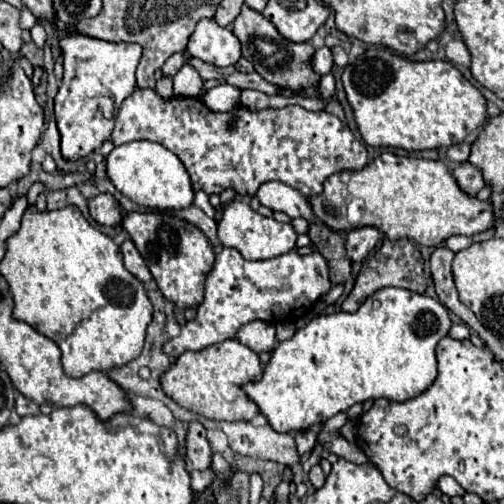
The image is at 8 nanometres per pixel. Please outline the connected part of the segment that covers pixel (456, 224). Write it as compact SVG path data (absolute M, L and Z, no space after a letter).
M385 152L357 172L333 174L325 180L325 190L309 198L317 220L333 230L351 230L347 204L351 198L365 200L365 226L375 226L389 240L403 236L423 244L439 246L451 236L473 236L493 230L493 204L463 192L441 160L419 160Z

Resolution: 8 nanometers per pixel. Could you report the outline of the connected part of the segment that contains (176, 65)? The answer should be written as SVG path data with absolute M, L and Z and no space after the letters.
M177 52L177 54L173 54L173 56L163 64L163 74L165 74L165 76L173 76L173 74L177 74L177 70L179 70L185 62L187 62L187 54L185 54L185 52Z

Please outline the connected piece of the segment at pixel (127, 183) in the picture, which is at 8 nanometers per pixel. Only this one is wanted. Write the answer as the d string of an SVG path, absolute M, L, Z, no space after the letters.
M133 140L115 146L107 156L107 176L123 196L147 208L177 210L189 206L195 196L191 190L189 174L185 172L181 160L165 146L149 140Z

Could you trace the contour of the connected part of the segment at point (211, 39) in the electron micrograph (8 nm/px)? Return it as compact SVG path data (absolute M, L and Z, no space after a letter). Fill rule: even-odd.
M205 18L191 34L187 54L207 64L227 68L235 66L241 58L241 42L229 28L223 28L215 20Z

